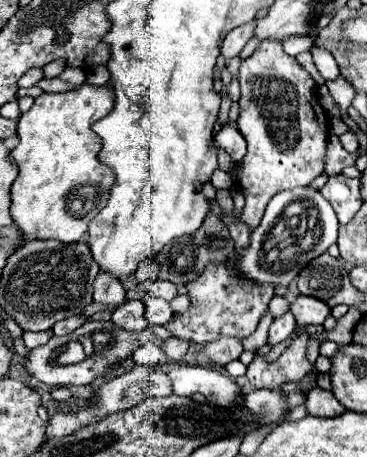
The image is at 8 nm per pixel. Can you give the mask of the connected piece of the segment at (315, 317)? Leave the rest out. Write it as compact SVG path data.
M298 295L290 303L290 311L296 317L296 323L300 327L306 327L306 325L322 325L324 319L330 315L330 307L328 305L324 305L316 297L308 297L308 295Z

